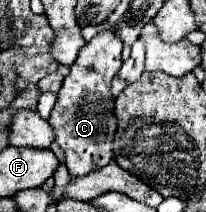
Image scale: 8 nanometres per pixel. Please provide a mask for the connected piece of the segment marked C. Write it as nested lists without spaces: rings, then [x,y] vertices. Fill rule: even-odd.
[[[103,31],[95,35],[91,41],[83,45],[73,63],[69,75],[65,77],[63,87],[57,93],[57,103],[51,111],[49,123],[55,129],[57,143],[65,151],[65,165],[73,177],[89,175],[91,171],[105,167],[113,161],[113,135],[117,131],[115,119],[115,99],[109,93],[111,81],[121,69],[121,39],[111,33]]]

